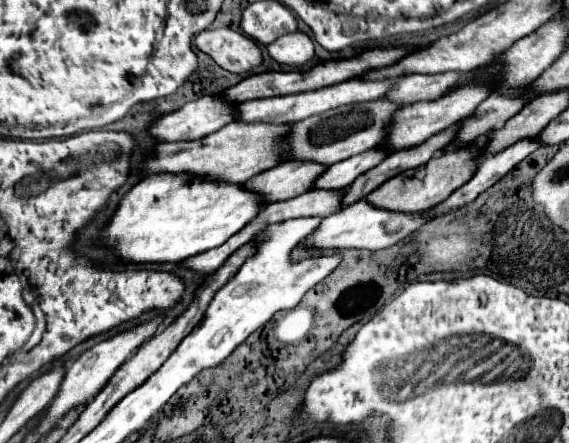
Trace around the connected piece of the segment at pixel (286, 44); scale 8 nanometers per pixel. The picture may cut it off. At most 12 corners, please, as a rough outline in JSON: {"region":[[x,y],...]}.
{"region":[[293,32],[269,44],[281,64],[301,66],[313,60],[315,42]]}

